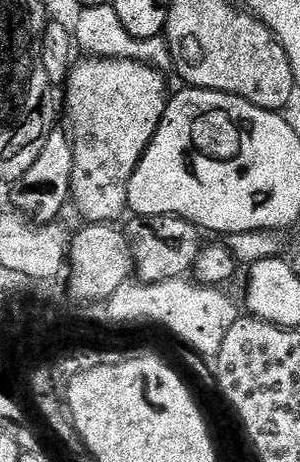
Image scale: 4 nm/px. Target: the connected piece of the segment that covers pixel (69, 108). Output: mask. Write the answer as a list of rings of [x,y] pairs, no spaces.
[[[85,57],[80,61],[74,62],[73,69],[69,73],[69,78],[63,84],[65,90],[65,103],[63,99],[63,111],[69,114],[69,127],[73,141],[73,176],[71,177],[71,199],[77,203],[77,211],[89,223],[112,223],[118,222],[117,218],[121,214],[129,211],[129,198],[127,189],[131,185],[131,177],[143,157],[143,153],[149,148],[149,142],[155,137],[155,129],[159,129],[159,121],[163,121],[165,107],[171,98],[171,91],[165,88],[165,79],[158,68],[152,67],[150,63],[140,63],[137,59],[99,59],[96,57]]]

